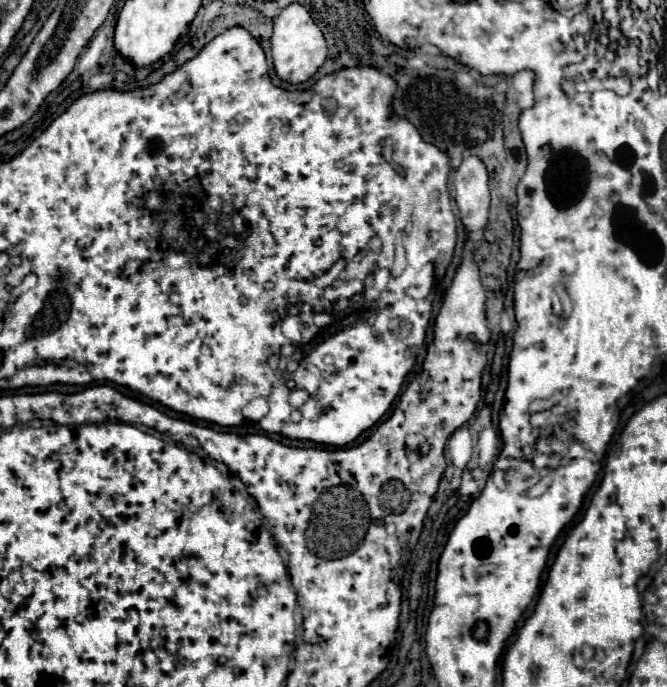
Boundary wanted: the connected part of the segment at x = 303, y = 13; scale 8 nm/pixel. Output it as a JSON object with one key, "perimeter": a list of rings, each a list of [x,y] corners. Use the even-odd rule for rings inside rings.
{"perimeter":[[[301,3],[287,5],[277,19],[273,21],[273,37],[271,37],[271,55],[277,75],[289,83],[303,83],[323,65],[327,57],[327,45],[321,29],[311,19],[309,11]]]}

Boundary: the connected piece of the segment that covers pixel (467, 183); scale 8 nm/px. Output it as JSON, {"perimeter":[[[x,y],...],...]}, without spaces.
{"perimeter":[[[479,157],[463,159],[455,173],[455,201],[469,231],[483,231],[489,215],[489,173]]]}

